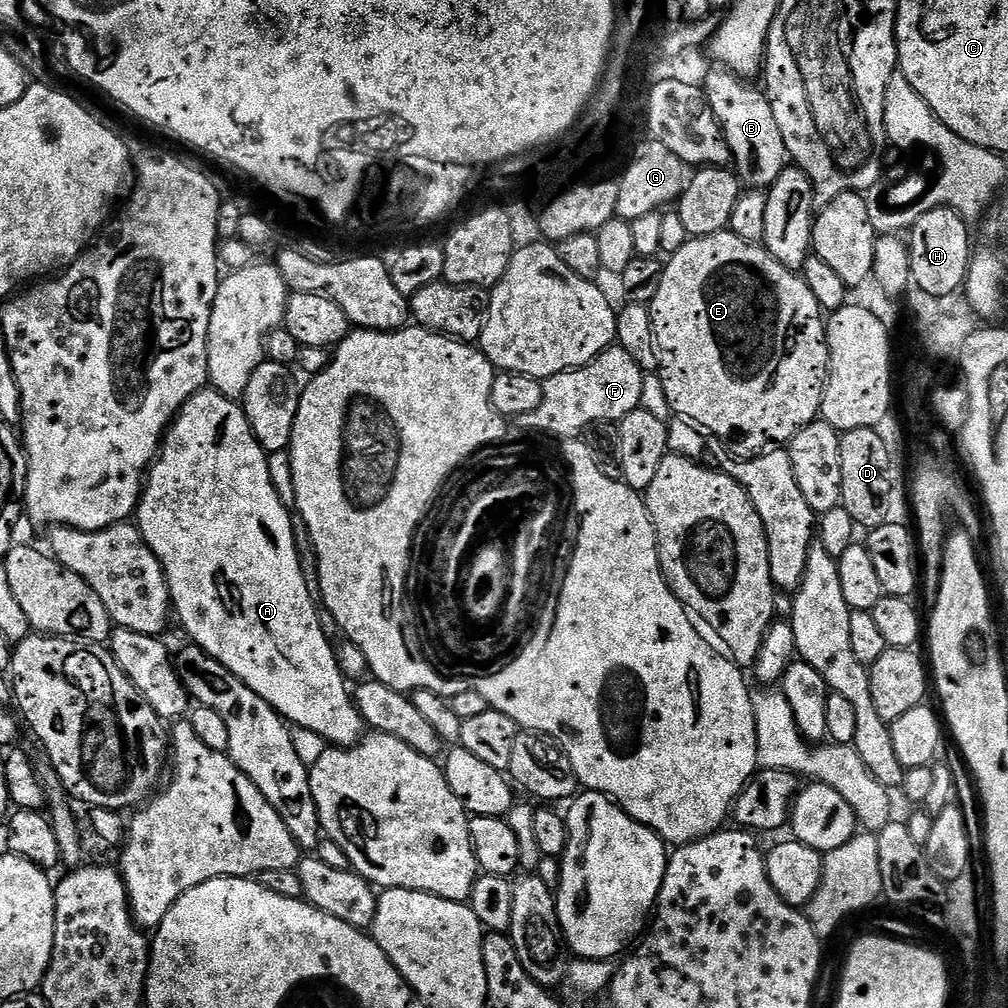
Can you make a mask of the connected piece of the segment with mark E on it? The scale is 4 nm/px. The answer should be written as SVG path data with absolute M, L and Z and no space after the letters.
M727 230L709 236L689 238L673 256L667 257L658 282L658 292L650 303L652 329L656 335L656 346L660 353L658 375L662 389L668 399L671 411L677 417L696 425L697 428L716 436L725 444L728 451L737 458L751 458L769 446L784 446L792 440L798 430L820 416L820 403L824 397L824 385L828 378L828 333L818 298L810 294L810 286L797 273L791 272L782 262L778 262L760 244L742 242L734 233Z

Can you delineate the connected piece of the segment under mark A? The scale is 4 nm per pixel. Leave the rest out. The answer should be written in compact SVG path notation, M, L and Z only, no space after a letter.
M205 390L191 396L180 407L180 413L172 421L172 427L165 432L159 453L146 473L144 490L140 493L140 504L134 513L134 523L140 530L144 545L152 551L152 555L156 557L156 563L160 565L160 571L164 573L175 619L180 619L181 626L188 631L188 636L192 639L189 641L208 656L213 656L232 676L238 677L243 684L250 686L250 690L254 690L258 698L265 700L277 714L283 716L289 725L297 729L305 728L306 731L328 740L324 742L332 746L355 744L361 736L365 735L366 725L359 710L354 707L350 688L344 685L344 676L340 673L336 652L332 649L331 642L324 637L324 628L320 625L321 613L318 611L313 589L312 592L308 589L308 584L300 573L300 556L296 553L296 540L292 537L293 517L290 512L288 517L288 512L289 509L280 501L274 490L268 469L268 456L254 438L243 407L237 401L227 400L220 392Z

